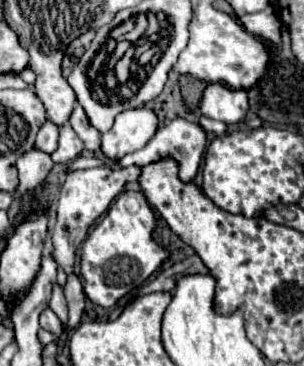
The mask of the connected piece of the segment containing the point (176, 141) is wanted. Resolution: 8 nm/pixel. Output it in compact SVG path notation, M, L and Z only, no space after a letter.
M175 118L165 128L157 130L157 134L141 150L137 150L137 152L127 154L125 158L121 158L119 164L121 166L131 166L131 164L147 166L147 164L159 162L163 158L173 158L177 162L177 166L179 166L179 178L181 178L181 182L193 182L197 178L205 146L207 146L207 140L205 140L205 132L203 132L201 126L197 126L193 122L187 122L183 118Z

